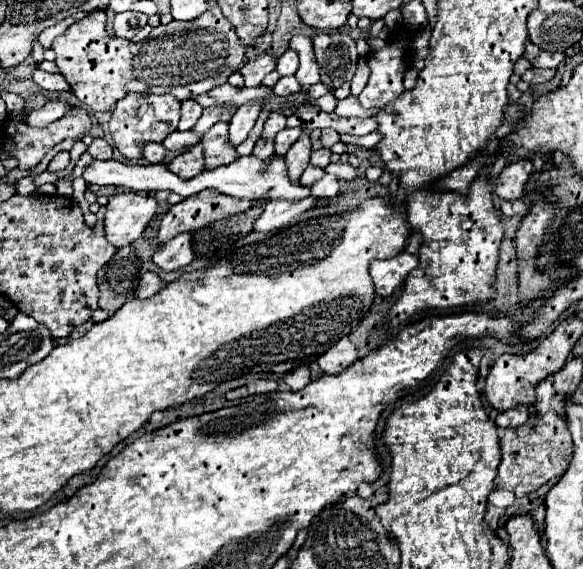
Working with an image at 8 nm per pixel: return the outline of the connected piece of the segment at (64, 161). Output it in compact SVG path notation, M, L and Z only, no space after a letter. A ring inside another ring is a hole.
M58 152L52 162L48 164L48 172L60 172L70 164L70 154L68 152Z

